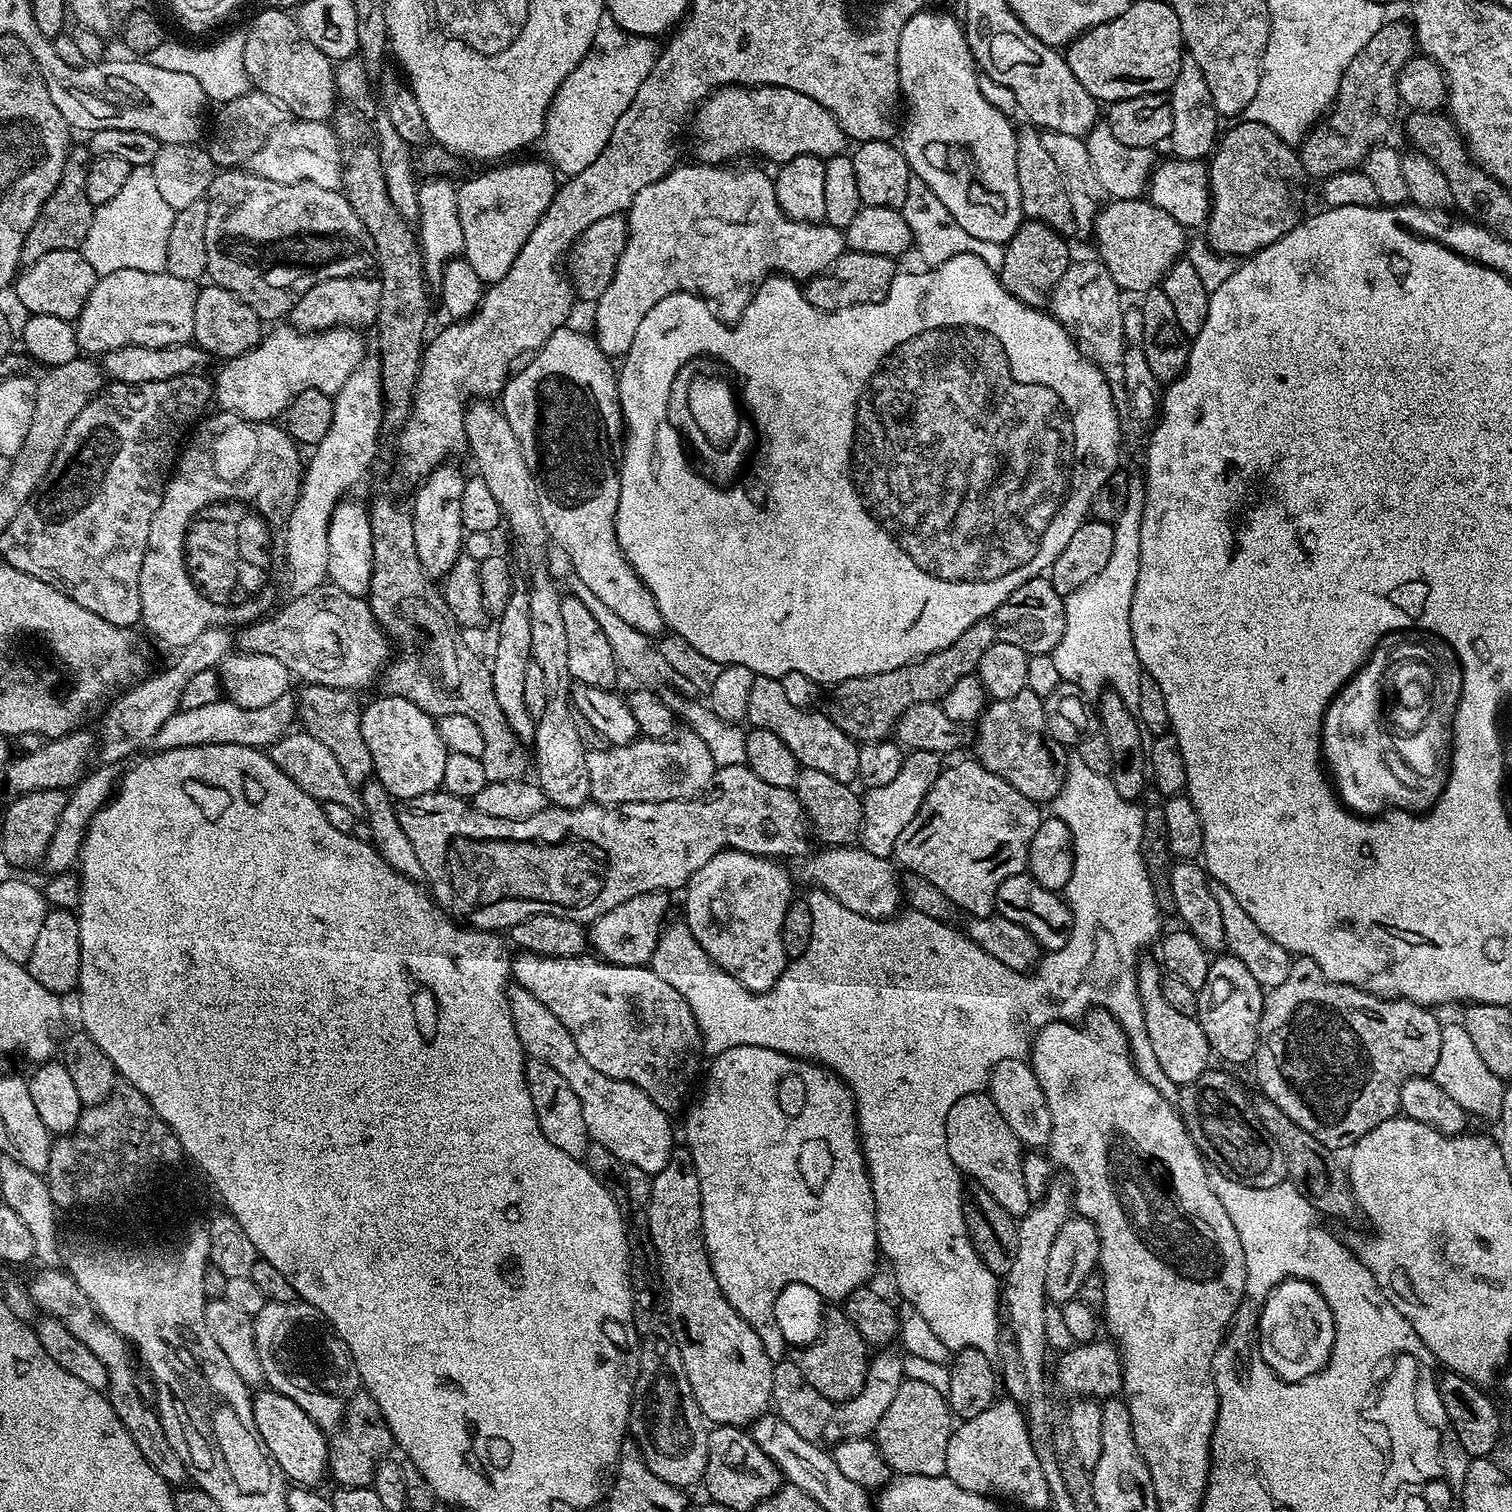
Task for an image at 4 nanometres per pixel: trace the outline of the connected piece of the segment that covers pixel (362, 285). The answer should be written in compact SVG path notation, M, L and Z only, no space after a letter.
M375 275L330 278L326 282L318 282L318 286L310 286L310 290L298 298L290 313L290 324L300 332L324 332L328 328L360 324L372 326L376 322L381 298L382 286Z

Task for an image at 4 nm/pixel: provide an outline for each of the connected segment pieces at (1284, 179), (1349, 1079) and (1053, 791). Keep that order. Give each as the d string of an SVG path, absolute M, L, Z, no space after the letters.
M1243 119L1236 123L1221 135L1208 162L1212 210L1206 225L1206 239L1217 254L1246 258L1272 245L1303 220L1304 180L1307 181L1308 175L1301 164L1299 151L1282 140L1274 130L1256 121Z
M1296 956L1290 966L1290 974L1286 978L1286 982L1282 982L1282 986L1277 988L1267 989L1264 997L1264 1013L1260 1019L1260 1040L1256 1044L1254 1057L1256 1080L1260 1083L1261 1090L1264 1091L1261 1092L1263 1099L1274 1102L1274 1106L1281 1108L1290 1118L1294 1118L1294 1122L1298 1122L1298 1126L1302 1130L1314 1134L1314 1138L1318 1138L1318 1142L1322 1142L1322 1146L1326 1146L1330 1150L1351 1149L1352 1145L1358 1142L1358 1138L1370 1134L1370 1130L1374 1130L1374 1126L1393 1119L1400 1112L1402 1086L1411 1076L1432 1075L1434 1066L1438 1062L1438 1050L1442 1050L1442 1020L1439 1020L1432 1012L1435 1011L1431 1007L1422 1004L1402 999L1389 1000L1383 996L1363 992L1349 984L1339 984L1328 980L1322 974L1322 970L1318 970L1318 962L1305 956Z
M1025 690L1022 694L1014 694L1014 698L992 700L975 725L974 744L975 740L975 759L979 760L982 766L986 766L986 770L998 774L998 778L1010 782L1010 786L1014 786L1014 790L1018 790L1018 794L1030 798L1038 806L1047 805L1055 800L1057 794L1062 790L1070 756L1069 753L1064 753L1067 752L1065 745L1053 743L1050 739L1046 726L1044 702L1038 694Z

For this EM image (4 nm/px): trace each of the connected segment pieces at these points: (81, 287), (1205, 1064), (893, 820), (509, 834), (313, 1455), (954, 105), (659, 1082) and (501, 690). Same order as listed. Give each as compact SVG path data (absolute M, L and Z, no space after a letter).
M67 248L66 250L50 250L50 254L42 254L38 262L27 265L17 275L14 287L18 297L31 315L54 314L54 318L75 321L82 314L87 298L98 279L98 273L90 262L86 262L83 251Z
M1143 957L1136 969L1138 978L1139 1000L1142 1002L1143 1018L1146 1023L1146 1034L1150 1037L1150 1044L1157 1055L1158 1064L1163 1073L1178 1086L1196 1081L1209 1069L1212 1051L1209 1040L1203 1033L1201 1024L1195 1017L1184 1015L1167 1005L1163 997L1161 982L1164 977L1163 969L1157 959Z
M930 750L909 751L905 755L902 770L898 770L898 775L892 781L886 782L886 786L869 788L863 793L859 847L865 848L870 854L878 854L879 856L891 857L895 853L896 843L902 830L906 830L906 826L910 826L910 822L914 822L914 814L918 814L926 794L930 794L930 786L934 786L934 782L941 774L942 763L940 764L940 760L941 757Z
M745 763L738 766L717 768L713 774L712 783L704 791L687 800L630 802L629 804L614 804L611 807L595 802L587 802L577 808L548 806L545 807L543 812L534 814L525 820L503 820L482 814L477 808L472 807L467 799L451 796L449 792L437 790L430 794L422 794L413 800L403 801L397 807L396 813L398 814L398 822L402 822L402 831L406 833L406 838L410 838L410 846L414 846L414 854L418 854L418 862L422 862L426 888L432 899L453 920L469 928L478 928L481 932L511 930L515 924L530 918L534 914L554 914L558 918L577 922L597 920L602 914L614 910L614 906L622 906L622 902L626 902L638 894L668 892L673 890L672 888L683 889L687 885L688 879L698 870L702 870L702 866L706 866L706 862L710 862L710 858L714 858L714 854L725 850L748 852L752 856L763 856L765 858L782 858L780 856L803 858L810 852L810 847L808 848L810 825L795 791L782 786L770 786L770 782L762 782L762 778L758 778L758 774L754 774L754 770L750 770Z
M260 1390L252 1397L254 1426L266 1442L266 1450L278 1462L285 1477L296 1486L316 1486L328 1472L328 1440L325 1429L320 1428L295 1402L271 1390Z
M921 10L913 14L910 22L906 22L906 26L902 26L902 38L898 44L898 76L900 78L900 94L903 103L908 103L908 121L903 121L902 136L904 132L904 144L902 143L902 151L909 168L912 173L924 180L932 189L934 194L938 196L940 202L948 208L952 216L957 220L958 224L966 230L974 239L981 239L982 242L994 242L1005 245L1009 240L1014 238L1014 234L1024 223L1026 217L1024 207L1022 206L1022 194L1018 186L1018 146L1016 145L1017 129L1012 128L1013 121L1002 114L1002 110L994 110L994 106L990 106L990 102L986 102L986 98L982 98L982 90L980 89L980 76L976 67L976 60L972 57L972 51L968 45L968 39L964 37L964 30L959 19L956 20L948 12L928 12L929 10Z
M521 951L519 955L513 959L511 979L538 998L538 1002L542 1002L558 1022L562 1022L568 1036L574 1038L578 1054L582 1054L598 1074L625 1080L642 1089L662 1111L669 1114L685 1107L684 1095L691 1090L696 1075L698 1080L702 1072L700 1060L705 1059L704 1043L698 1024L694 1022L694 1014L690 1006L686 1006L686 998L682 998L670 982L654 974L651 966L618 966L591 955L588 957L588 954L545 956Z
M513 587L508 594L508 601L495 617L496 645L492 648L492 681L494 694L498 698L498 707L506 716L510 730L523 742L530 742L534 738L536 717L526 710L526 702L522 693L526 679L526 666L532 663L532 647L530 646L530 604L528 593L523 587Z

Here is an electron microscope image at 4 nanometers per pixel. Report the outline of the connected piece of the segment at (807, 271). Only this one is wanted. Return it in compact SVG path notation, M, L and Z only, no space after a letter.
M695 162L696 164L684 164L667 172L658 182L650 182L650 186L645 186L642 190L638 190L638 194L634 194L634 202L632 207L626 213L628 221L628 241L626 242L626 250L622 254L622 258L618 258L618 266L614 270L614 278L610 278L610 286L606 286L606 290L594 302L596 308L596 332L594 331L594 339L603 352L610 358L623 357L624 353L630 350L630 342L634 342L634 330L638 330L638 322L642 322L642 318L646 318L646 310L650 310L650 306L662 302L662 298L666 298L666 294L674 294L675 292L694 292L697 296L704 297L709 305L714 309L721 321L736 322L740 317L748 311L748 303L752 301L752 296L756 293L760 283L773 274L782 276L790 276L797 282L807 282L814 276L828 271L837 258L844 251L846 245L844 243L844 234L841 229L830 226L827 222L818 224L807 224L806 222L798 222L791 220L786 213L778 206L778 198L776 197L776 185L771 175L767 176L764 172L759 172L756 168L748 168L745 172L735 172L730 166L721 166L718 164L705 164L703 162Z

